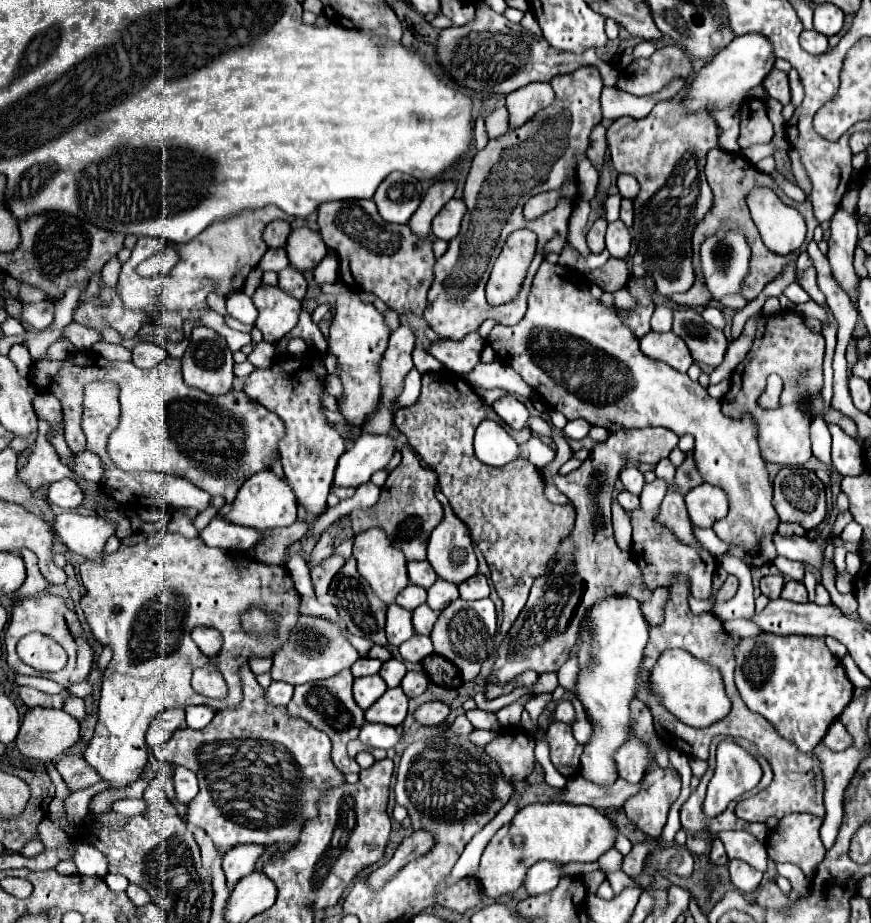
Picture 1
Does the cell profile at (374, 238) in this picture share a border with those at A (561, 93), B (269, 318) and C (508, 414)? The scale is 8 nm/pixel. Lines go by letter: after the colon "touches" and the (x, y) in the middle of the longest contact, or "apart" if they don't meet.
A: touches (430, 286)
B: apart
C: apart

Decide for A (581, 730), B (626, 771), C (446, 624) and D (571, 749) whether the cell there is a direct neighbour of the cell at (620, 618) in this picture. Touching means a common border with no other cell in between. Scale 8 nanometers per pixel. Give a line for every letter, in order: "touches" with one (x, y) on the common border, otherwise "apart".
A: touches (585, 714)
B: touches (614, 760)
C: apart
D: touches (579, 759)

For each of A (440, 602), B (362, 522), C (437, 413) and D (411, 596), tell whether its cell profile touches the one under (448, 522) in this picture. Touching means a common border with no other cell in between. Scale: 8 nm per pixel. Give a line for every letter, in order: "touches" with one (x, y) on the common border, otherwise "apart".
A: touches (448, 581)
B: touches (438, 522)
C: touches (457, 515)
D: apart

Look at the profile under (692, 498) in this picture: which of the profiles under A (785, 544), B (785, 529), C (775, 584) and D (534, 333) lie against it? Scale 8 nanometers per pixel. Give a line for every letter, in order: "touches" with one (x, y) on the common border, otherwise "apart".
A: apart
B: apart
C: apart
D: touches (727, 498)

